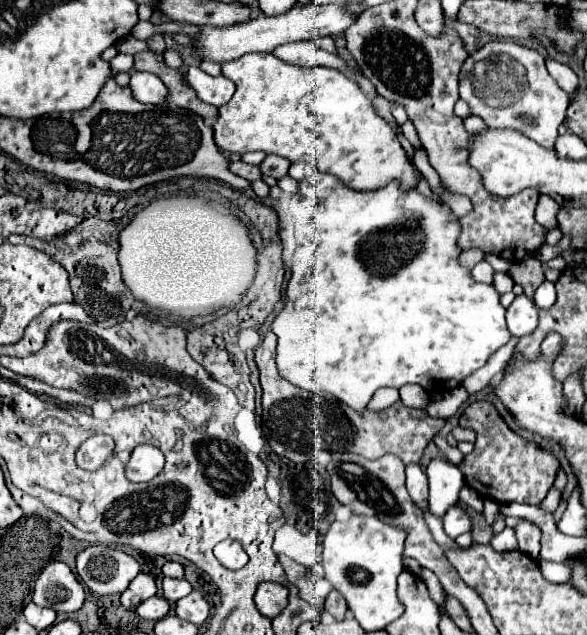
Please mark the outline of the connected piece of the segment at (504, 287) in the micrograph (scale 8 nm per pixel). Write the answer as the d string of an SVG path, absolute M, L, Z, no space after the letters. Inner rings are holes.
M496 272L494 274L494 288L498 292L510 292L512 290L512 278L506 272Z

